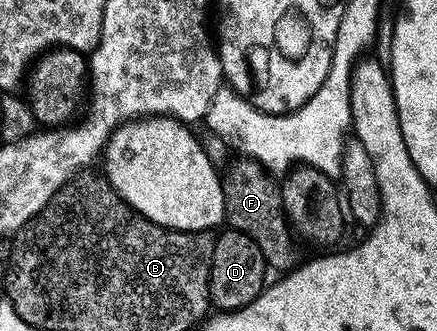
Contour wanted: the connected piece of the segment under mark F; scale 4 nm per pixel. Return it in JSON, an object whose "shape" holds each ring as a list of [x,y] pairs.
{"shape":[[[242,156],[229,170],[224,170],[225,187],[225,221],[232,228],[243,231],[263,251],[268,268],[288,271],[298,264],[299,258],[293,250],[294,234],[285,218],[285,208],[278,182],[274,180],[268,169],[251,157]]]}

